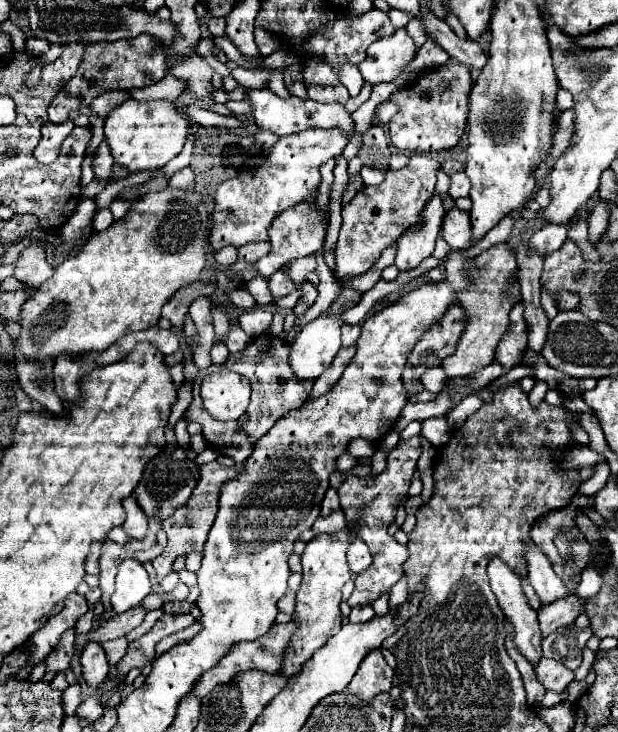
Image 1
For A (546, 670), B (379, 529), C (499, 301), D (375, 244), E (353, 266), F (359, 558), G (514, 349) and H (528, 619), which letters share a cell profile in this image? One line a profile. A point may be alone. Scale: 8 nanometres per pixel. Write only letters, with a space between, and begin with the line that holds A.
A
B
C
D E
F
G
H

